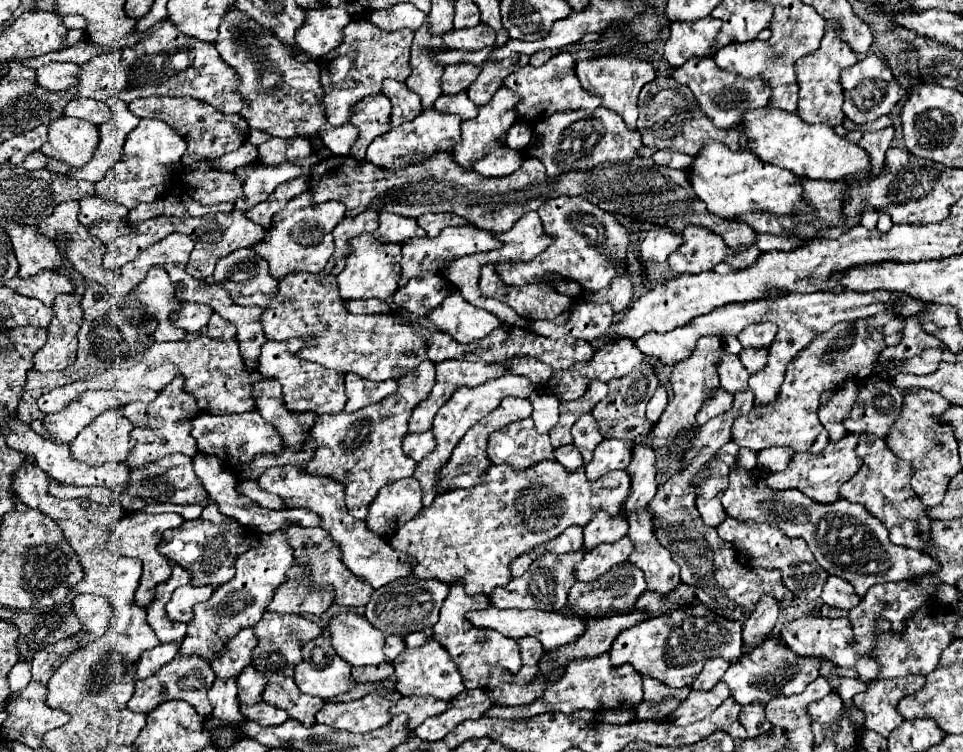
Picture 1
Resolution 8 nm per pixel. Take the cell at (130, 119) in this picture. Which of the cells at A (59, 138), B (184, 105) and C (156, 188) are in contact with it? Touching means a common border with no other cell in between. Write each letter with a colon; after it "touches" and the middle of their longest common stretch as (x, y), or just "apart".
A: touches (88, 160)
B: touches (132, 112)
C: touches (122, 152)

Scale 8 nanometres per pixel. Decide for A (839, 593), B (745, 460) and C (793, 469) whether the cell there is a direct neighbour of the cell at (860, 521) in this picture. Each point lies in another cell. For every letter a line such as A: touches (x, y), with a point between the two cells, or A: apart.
A: touches (849, 582)
B: touches (746, 467)
C: touches (797, 490)

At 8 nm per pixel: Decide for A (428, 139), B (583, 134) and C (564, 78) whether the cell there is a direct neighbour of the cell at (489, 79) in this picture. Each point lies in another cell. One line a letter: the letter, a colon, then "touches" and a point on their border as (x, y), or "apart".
A: apart
B: apart
C: touches (512, 72)

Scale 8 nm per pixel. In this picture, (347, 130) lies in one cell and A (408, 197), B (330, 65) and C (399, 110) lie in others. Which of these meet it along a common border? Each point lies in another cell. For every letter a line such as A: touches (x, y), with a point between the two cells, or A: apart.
A: touches (341, 155)
B: touches (338, 125)
C: apart

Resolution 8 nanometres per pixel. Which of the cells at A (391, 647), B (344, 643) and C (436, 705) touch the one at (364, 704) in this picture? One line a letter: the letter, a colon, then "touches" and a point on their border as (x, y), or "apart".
A: apart
B: apart
C: touches (393, 705)

